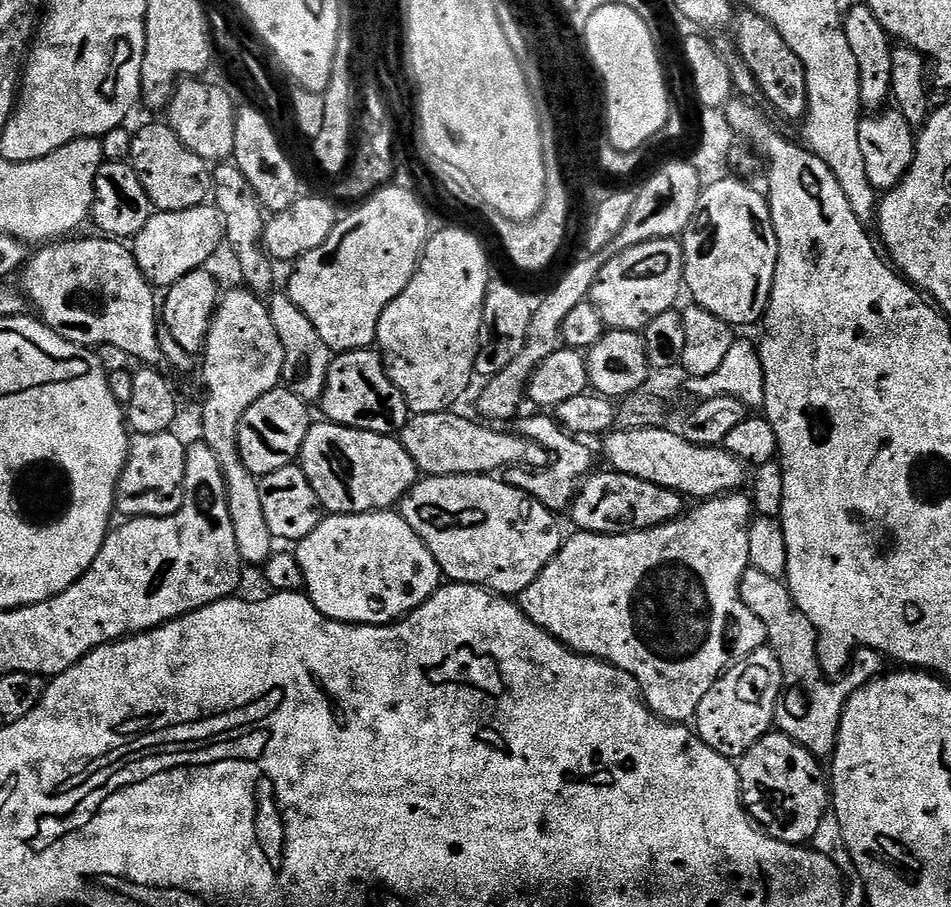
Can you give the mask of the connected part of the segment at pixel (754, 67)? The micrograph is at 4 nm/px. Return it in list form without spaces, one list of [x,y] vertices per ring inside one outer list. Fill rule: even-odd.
[[[751,10],[743,14],[745,16],[741,20],[739,17],[734,24],[735,42],[747,65],[750,66],[751,73],[757,79],[764,98],[773,104],[779,115],[782,114],[786,119],[796,120],[796,122],[803,121],[804,115],[808,113],[808,91],[806,90],[806,70],[798,54],[794,54],[790,46],[786,46],[786,38],[778,34],[778,30],[769,20],[757,16]]]

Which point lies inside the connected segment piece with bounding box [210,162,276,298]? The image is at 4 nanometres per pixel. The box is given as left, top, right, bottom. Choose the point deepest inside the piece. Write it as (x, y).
(244, 218)

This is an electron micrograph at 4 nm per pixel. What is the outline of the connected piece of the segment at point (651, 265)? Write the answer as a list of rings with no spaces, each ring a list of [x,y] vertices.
[[[679,239],[651,240],[642,242],[638,246],[630,246],[622,250],[617,256],[612,256],[602,266],[598,278],[594,282],[590,293],[590,302],[602,314],[605,325],[617,332],[643,333],[648,323],[658,314],[666,314],[677,307],[676,299],[682,296],[682,285],[684,283],[684,249]]]

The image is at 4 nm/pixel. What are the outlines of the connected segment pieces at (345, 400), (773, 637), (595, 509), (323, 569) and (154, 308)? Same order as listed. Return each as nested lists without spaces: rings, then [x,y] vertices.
[[[376,350],[341,352],[333,355],[318,408],[324,411],[325,421],[347,428],[377,432],[383,436],[396,436],[410,419],[408,404],[388,376],[383,359]]]
[[[750,566],[742,574],[740,593],[742,602],[746,602],[746,606],[750,606],[752,613],[766,626],[767,643],[784,671],[784,689],[782,699],[776,705],[775,727],[810,754],[818,758],[831,757],[840,734],[840,715],[844,713],[844,704],[863,684],[881,675],[881,653],[875,648],[860,648],[847,665],[848,673],[839,677],[840,684],[832,684],[836,682],[822,678],[820,662],[816,658],[816,627],[793,602],[792,593],[783,579],[775,580],[770,578],[770,574],[762,574],[762,570]]]
[[[605,470],[593,471],[583,477],[572,499],[570,513],[575,526],[581,532],[597,532],[599,536],[625,536],[627,532],[641,532],[659,524],[665,524],[685,515],[685,497],[666,486],[634,478],[630,474]]]
[[[396,510],[357,516],[325,515],[318,527],[295,545],[294,555],[298,566],[302,566],[308,599],[327,620],[341,620],[344,624],[391,624],[402,620],[442,587],[442,573],[434,554]]]
[[[60,238],[55,242],[43,245],[41,252],[33,251],[27,264],[22,269],[24,284],[22,292],[37,308],[39,319],[47,328],[52,328],[62,338],[86,348],[95,349],[102,344],[118,346],[118,350],[126,350],[133,361],[153,368],[156,364],[169,367],[169,362],[158,346],[158,338],[152,324],[152,315],[158,312],[158,296],[153,285],[142,274],[138,262],[134,258],[131,247],[115,238],[96,238],[100,240],[72,240],[76,238]]]

